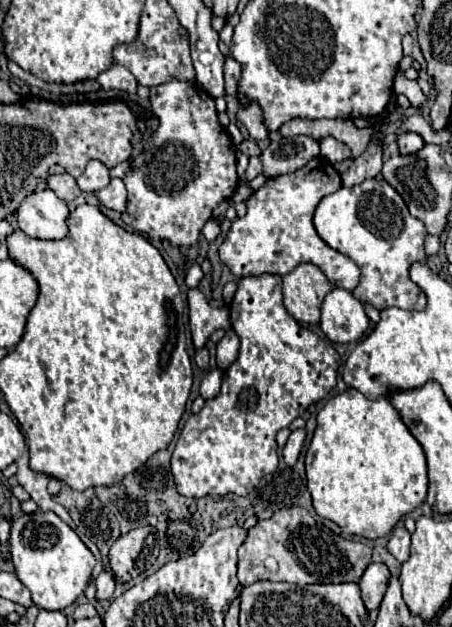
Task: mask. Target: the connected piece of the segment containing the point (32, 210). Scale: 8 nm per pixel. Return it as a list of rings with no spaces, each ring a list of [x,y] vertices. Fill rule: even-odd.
[[[44,188],[28,194],[20,202],[16,210],[16,220],[30,238],[54,240],[68,234],[66,214],[66,202],[62,202],[50,188]]]

